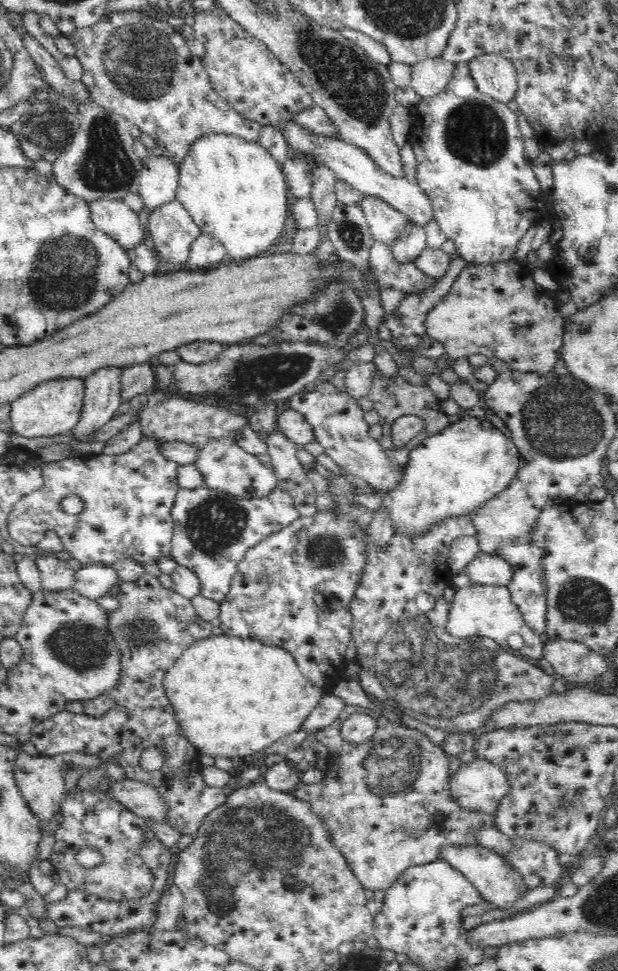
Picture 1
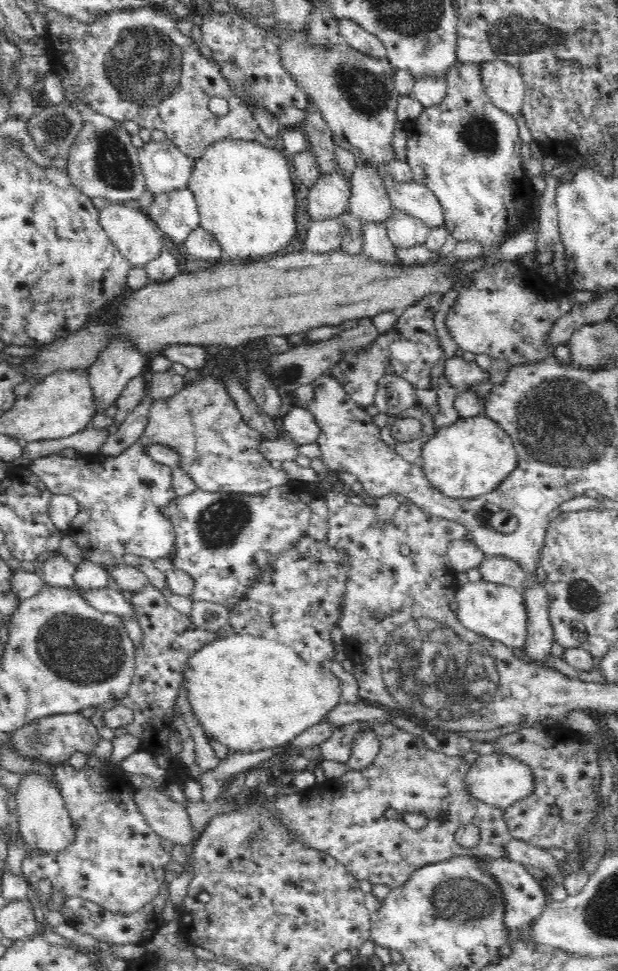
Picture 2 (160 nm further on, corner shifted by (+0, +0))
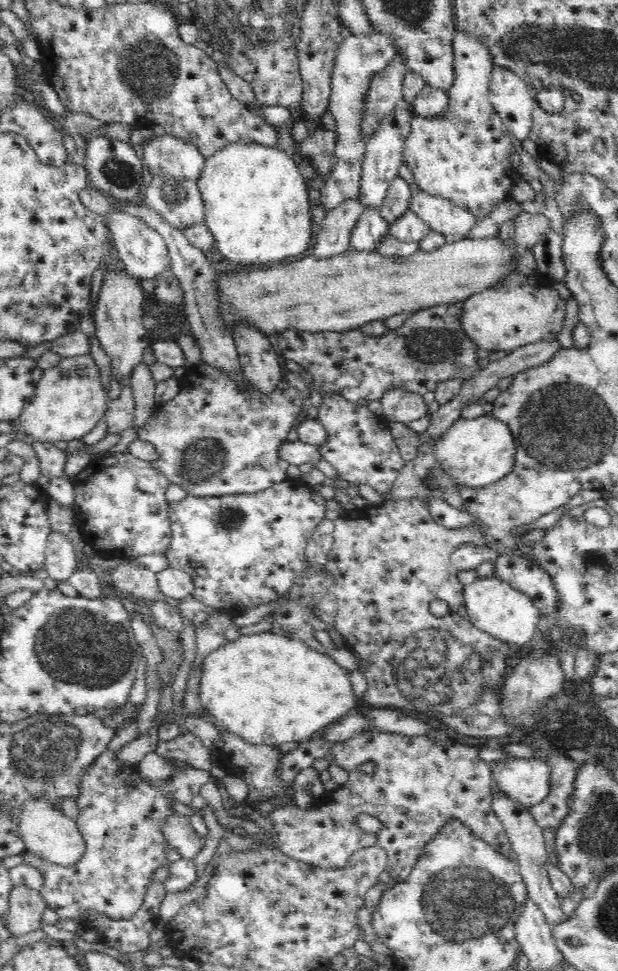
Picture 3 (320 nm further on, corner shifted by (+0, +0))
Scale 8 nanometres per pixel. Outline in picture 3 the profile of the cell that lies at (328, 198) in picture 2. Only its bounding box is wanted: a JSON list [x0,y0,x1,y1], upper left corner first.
[320,30,395,210]

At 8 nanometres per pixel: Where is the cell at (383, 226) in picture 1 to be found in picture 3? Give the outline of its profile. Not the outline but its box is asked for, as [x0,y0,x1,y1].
[359,104,413,210]

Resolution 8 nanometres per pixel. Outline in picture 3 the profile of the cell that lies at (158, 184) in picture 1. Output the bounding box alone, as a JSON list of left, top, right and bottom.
[139,135,206,181]

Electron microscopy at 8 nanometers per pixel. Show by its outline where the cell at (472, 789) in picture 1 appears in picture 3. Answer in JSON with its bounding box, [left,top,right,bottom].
[488,757,549,806]

